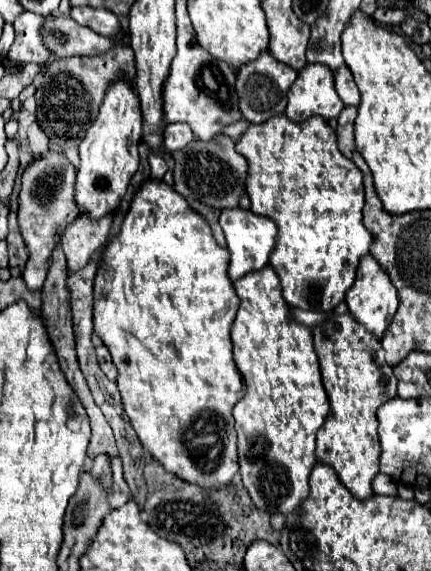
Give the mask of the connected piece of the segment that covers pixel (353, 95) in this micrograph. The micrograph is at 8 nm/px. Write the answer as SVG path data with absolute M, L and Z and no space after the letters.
M346 65L342 69L338 69L338 73L334 73L336 77L336 91L340 95L340 99L344 101L344 105L358 105L360 103L360 91L352 79L350 69L346 69Z

